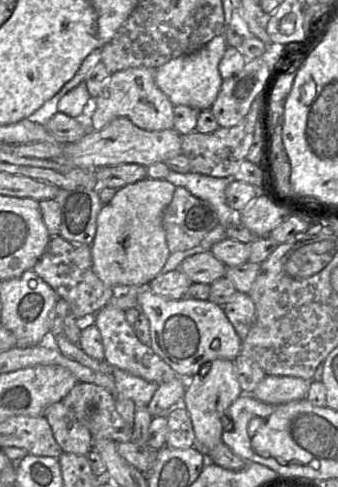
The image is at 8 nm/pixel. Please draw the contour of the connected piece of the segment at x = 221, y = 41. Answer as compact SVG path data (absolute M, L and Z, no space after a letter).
M217 35L199 50L174 58L155 72L155 83L174 105L186 105L200 111L210 109L222 84L219 63L227 49L224 35Z

